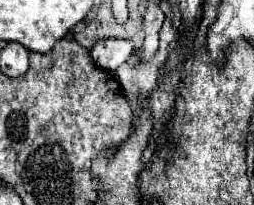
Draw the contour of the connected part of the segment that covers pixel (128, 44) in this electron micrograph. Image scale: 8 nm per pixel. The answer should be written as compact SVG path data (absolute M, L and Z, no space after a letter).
M101 40L91 48L91 56L99 68L115 72L133 56L133 48L133 40Z

